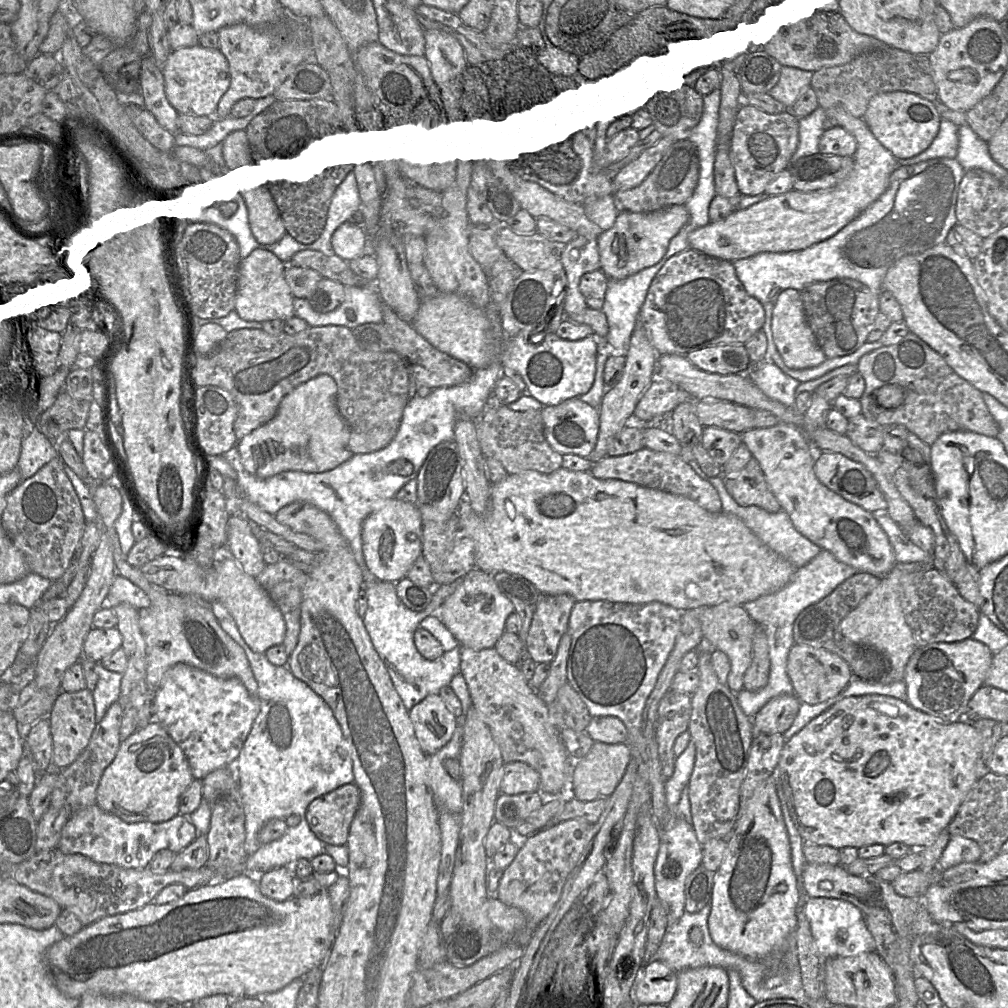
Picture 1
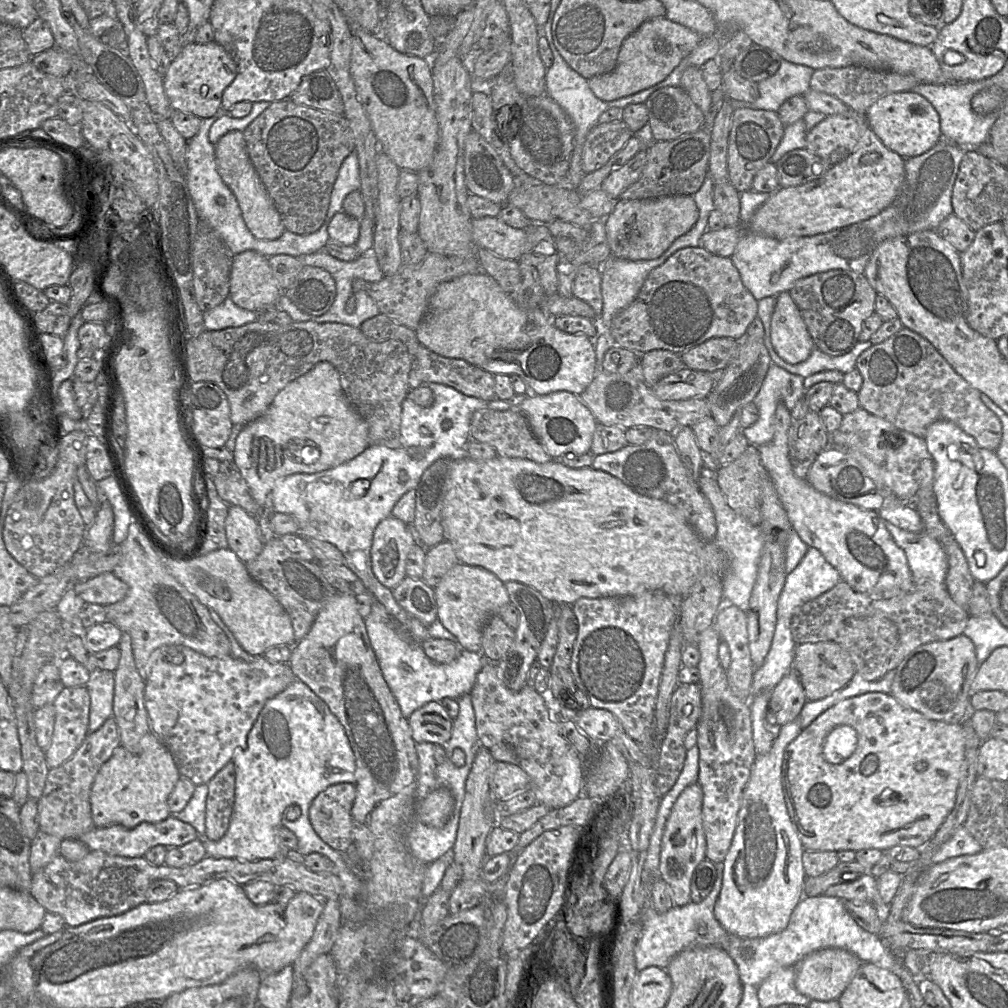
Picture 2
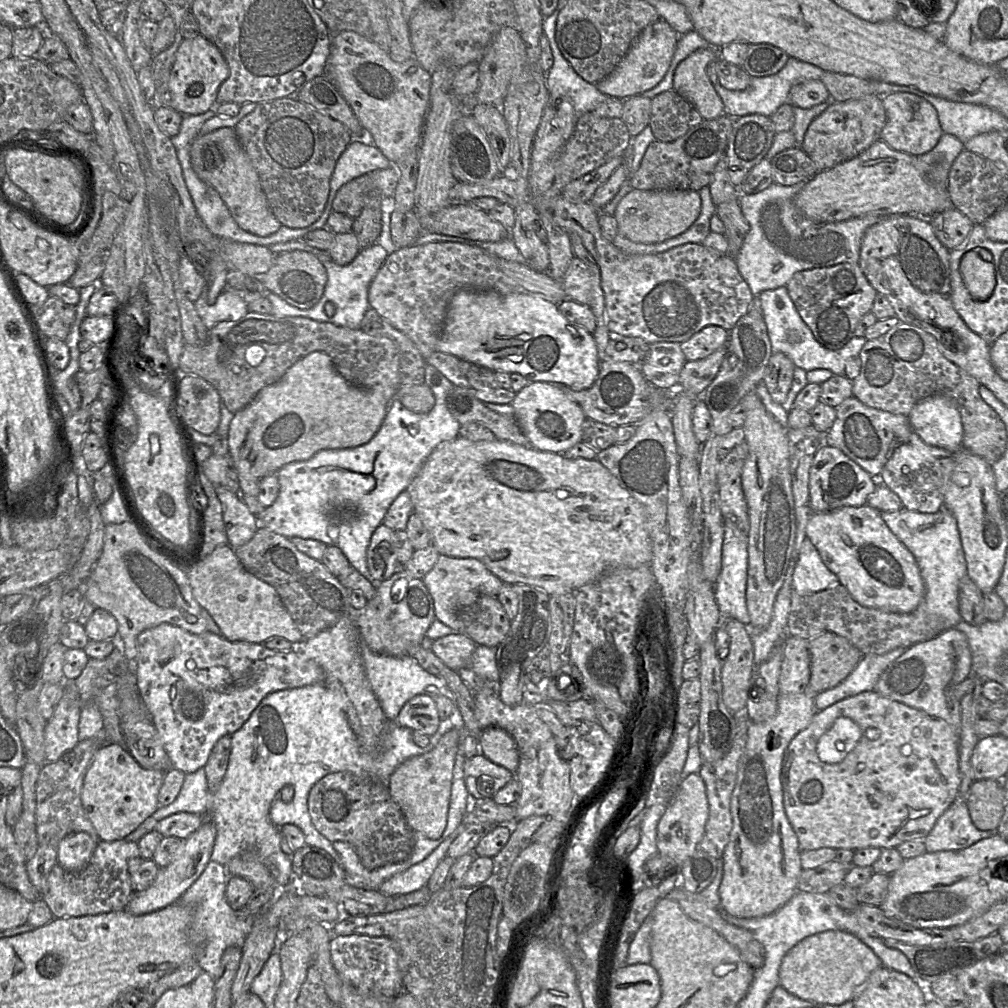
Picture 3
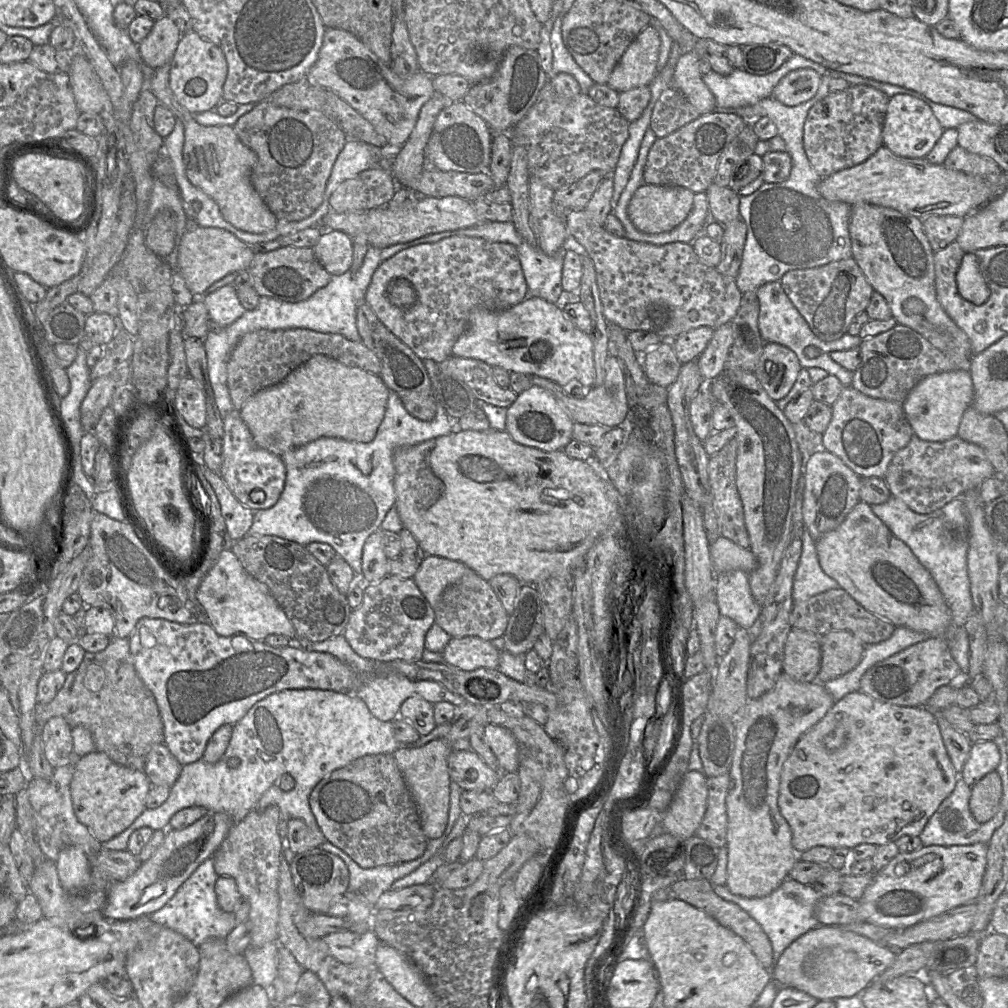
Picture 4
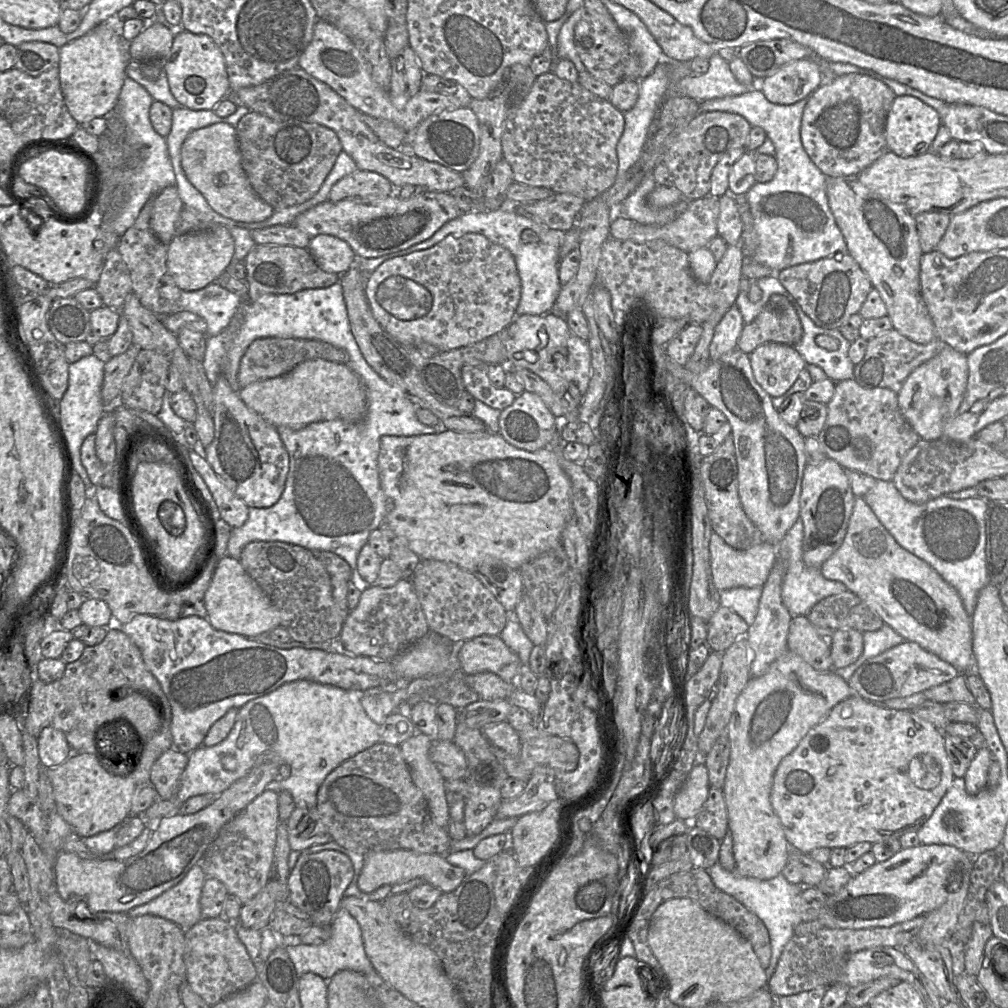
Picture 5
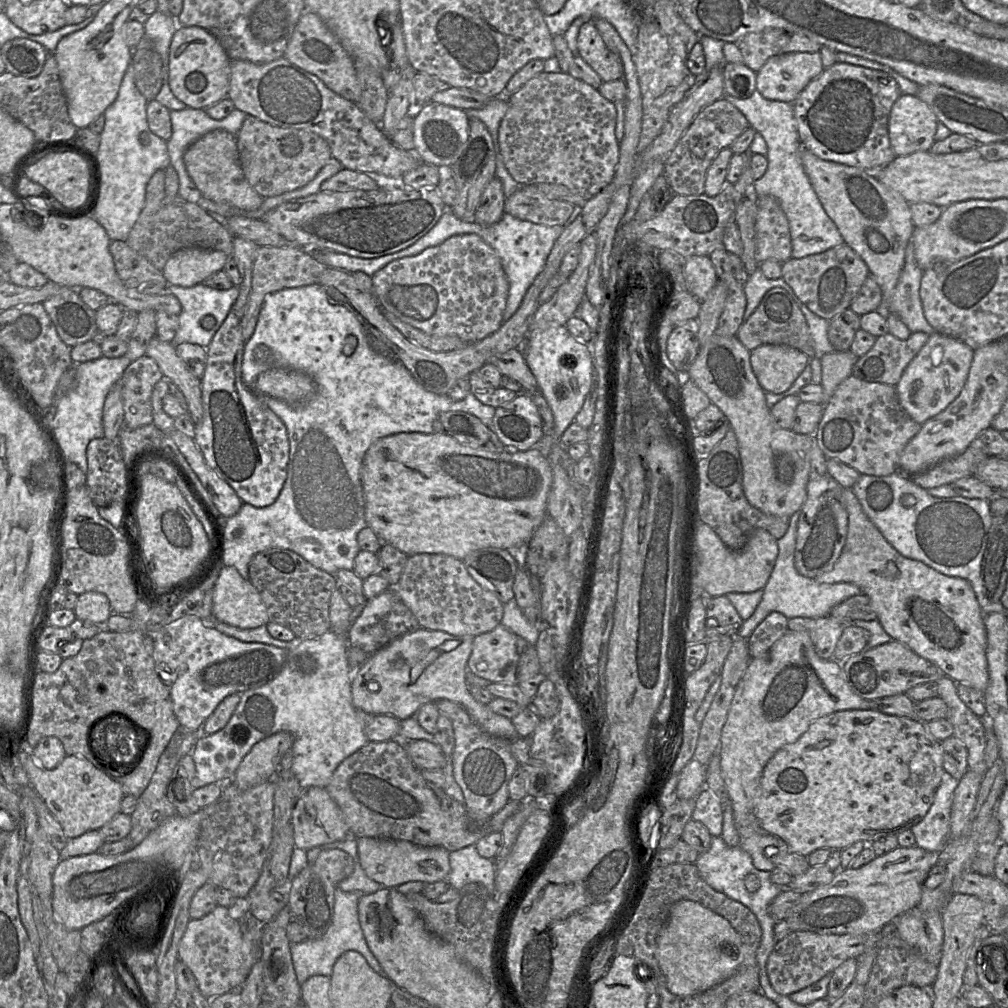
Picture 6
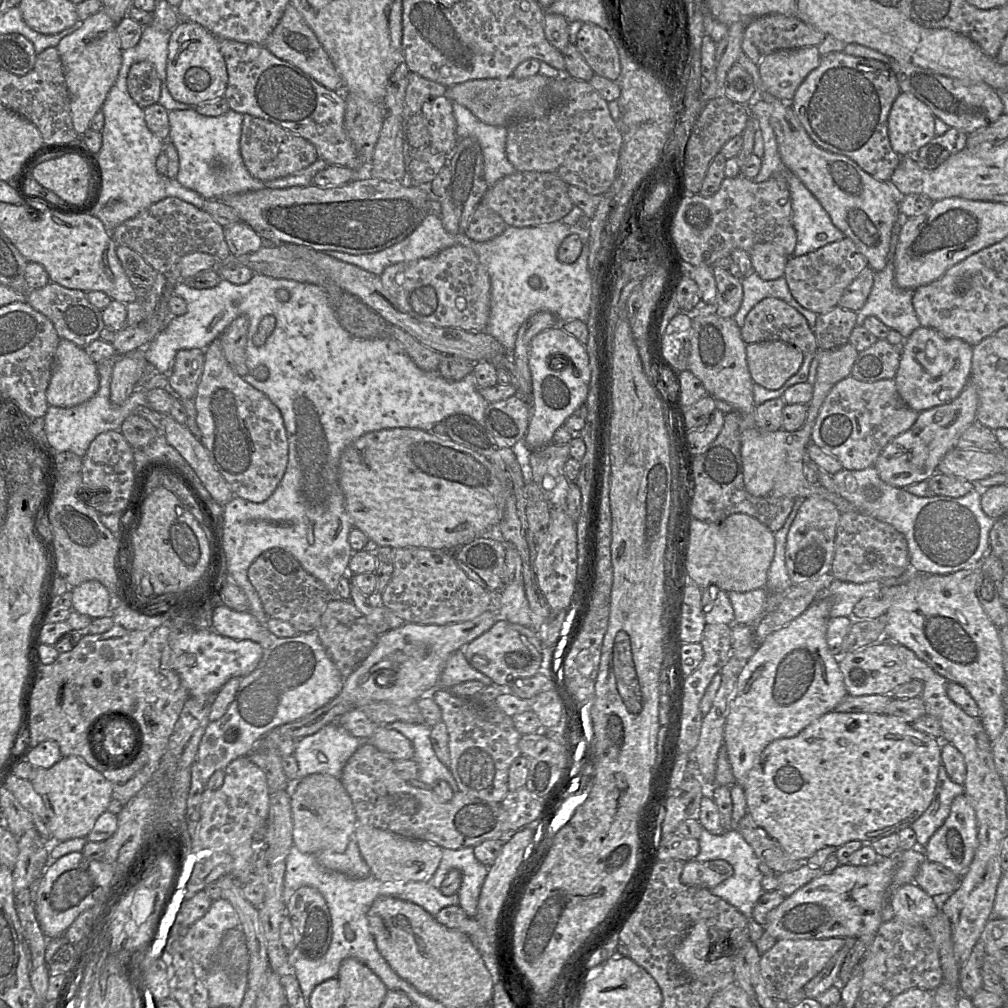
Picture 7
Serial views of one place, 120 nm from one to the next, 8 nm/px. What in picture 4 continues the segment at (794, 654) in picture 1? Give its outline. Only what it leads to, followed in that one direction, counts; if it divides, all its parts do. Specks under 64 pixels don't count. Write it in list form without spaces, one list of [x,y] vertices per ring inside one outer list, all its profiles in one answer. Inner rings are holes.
[[[830,631],[821,636],[821,668],[817,681],[826,683],[838,678],[861,661],[865,645],[852,633]]]

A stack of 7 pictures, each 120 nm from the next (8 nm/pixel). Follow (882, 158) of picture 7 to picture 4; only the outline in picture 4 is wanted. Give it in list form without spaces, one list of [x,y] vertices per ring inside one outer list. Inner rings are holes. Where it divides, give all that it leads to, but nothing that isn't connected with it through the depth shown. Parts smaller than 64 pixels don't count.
[[[850,85],[846,90],[829,93],[809,110],[804,123],[803,146],[809,163],[822,177],[851,168],[866,161],[883,145],[883,124],[889,98],[866,85]]]

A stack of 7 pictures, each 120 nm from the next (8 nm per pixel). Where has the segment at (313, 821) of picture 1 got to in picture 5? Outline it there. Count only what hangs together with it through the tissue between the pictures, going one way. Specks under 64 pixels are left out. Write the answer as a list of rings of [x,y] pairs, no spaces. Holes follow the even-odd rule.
[[[379,742],[370,748],[356,754],[355,756],[347,759],[332,772],[323,781],[317,792],[317,804],[316,808],[321,815],[321,819],[327,826],[328,831],[332,837],[332,841],[335,841],[340,846],[361,853],[365,855],[370,851],[393,851],[393,850],[412,850],[422,854],[448,854],[451,838],[448,834],[447,828],[438,826],[432,819],[428,809],[427,802],[423,796],[421,790],[414,784],[410,769],[403,758],[403,755],[398,745],[390,745],[383,742]]]

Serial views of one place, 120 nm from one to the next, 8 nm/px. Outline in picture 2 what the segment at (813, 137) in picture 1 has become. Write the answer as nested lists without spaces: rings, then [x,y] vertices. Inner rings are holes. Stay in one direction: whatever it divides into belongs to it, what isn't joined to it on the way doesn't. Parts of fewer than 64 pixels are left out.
[[[808,110],[803,119],[786,126],[783,137],[770,161],[776,164],[787,152],[805,148],[807,133],[825,117],[823,113]]]

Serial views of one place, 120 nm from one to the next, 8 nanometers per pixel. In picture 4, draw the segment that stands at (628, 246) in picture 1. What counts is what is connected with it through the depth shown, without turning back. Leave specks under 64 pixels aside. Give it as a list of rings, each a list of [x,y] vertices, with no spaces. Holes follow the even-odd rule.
[[[643,184],[631,197],[627,215],[641,232],[669,232],[687,218],[693,208],[694,195],[683,187]]]

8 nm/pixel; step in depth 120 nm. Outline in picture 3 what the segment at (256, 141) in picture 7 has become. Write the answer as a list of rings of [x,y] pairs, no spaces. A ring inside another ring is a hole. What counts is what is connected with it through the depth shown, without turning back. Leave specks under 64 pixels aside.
[[[295,96],[259,102],[234,129],[259,176],[269,206],[281,225],[298,229],[313,224],[326,207],[336,162],[353,140],[348,129],[338,120],[298,101]]]

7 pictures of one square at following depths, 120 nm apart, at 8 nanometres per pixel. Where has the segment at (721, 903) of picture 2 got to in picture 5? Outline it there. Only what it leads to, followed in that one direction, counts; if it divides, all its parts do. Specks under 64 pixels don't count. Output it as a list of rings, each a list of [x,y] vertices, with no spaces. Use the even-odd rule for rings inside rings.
[[[786,650],[776,661],[771,664],[769,669],[762,676],[750,678],[746,687],[738,696],[734,711],[727,727],[727,736],[730,741],[730,759],[726,771],[724,787],[722,790],[727,809],[728,830],[731,832],[733,837],[735,870],[739,875],[756,878],[759,880],[770,880],[778,876],[787,864],[789,859],[789,843],[786,839],[781,821],[776,815],[770,801],[774,774],[781,760],[798,746],[808,731],[818,725],[829,714],[835,705],[852,696],[853,694],[854,692],[849,683],[841,676],[837,675],[833,669],[829,671],[817,671],[807,662],[805,662],[799,655]]]

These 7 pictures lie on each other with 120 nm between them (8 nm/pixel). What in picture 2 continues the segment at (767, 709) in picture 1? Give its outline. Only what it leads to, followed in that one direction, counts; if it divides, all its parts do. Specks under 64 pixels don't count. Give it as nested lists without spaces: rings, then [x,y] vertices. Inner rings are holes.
[[[791,671],[772,689],[769,711],[775,723],[783,726],[798,718],[806,701],[799,677]]]

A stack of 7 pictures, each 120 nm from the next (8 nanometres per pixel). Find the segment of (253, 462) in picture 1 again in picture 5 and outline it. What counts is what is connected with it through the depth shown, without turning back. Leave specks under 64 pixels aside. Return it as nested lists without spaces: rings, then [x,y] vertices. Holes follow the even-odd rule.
[[[324,359],[304,361],[287,374],[253,382],[243,387],[238,395],[247,407],[276,428],[285,426],[295,430],[320,421],[343,419],[355,422],[363,417],[367,408],[367,393],[361,379],[347,364]]]

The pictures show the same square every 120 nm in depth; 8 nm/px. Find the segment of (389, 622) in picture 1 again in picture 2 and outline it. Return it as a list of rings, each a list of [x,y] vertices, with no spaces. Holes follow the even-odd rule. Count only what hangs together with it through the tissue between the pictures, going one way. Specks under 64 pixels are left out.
[[[371,612],[364,618],[364,623],[384,680],[396,698],[405,718],[428,702],[440,702],[443,698],[457,700],[465,694],[470,694],[477,674],[486,663],[481,653],[466,650],[461,650],[450,663],[436,663],[427,657],[418,640],[412,641],[402,636],[393,626],[383,621],[378,614]]]

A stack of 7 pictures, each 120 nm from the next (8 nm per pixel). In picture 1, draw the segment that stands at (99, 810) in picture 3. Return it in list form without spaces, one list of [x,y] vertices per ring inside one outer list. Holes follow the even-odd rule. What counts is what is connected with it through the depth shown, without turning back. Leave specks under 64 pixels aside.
[[[150,722],[121,742],[98,784],[96,805],[126,823],[168,821],[180,814],[179,798],[193,779],[181,748],[161,725]]]

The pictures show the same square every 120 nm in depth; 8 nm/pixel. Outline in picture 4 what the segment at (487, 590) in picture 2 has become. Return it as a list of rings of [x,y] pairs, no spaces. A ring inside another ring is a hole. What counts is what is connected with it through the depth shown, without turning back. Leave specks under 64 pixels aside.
[[[426,555],[419,564],[413,580],[433,609],[444,590],[467,573],[476,572],[461,562]]]

